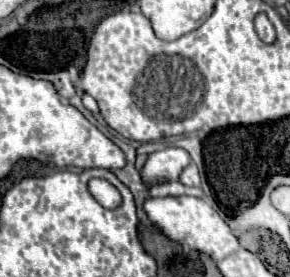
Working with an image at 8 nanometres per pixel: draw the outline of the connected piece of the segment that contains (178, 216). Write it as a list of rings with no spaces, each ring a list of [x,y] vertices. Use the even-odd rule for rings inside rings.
[[[181,196],[181,198],[147,198],[145,202],[145,212],[149,220],[163,230],[165,236],[171,240],[177,240],[179,244],[187,244],[193,250],[209,254],[213,260],[227,258],[233,254],[233,250],[239,250],[241,244],[231,232],[231,228],[221,220],[221,216],[207,206],[201,198],[191,198],[191,196]]]

